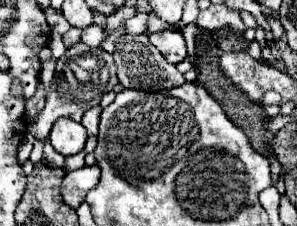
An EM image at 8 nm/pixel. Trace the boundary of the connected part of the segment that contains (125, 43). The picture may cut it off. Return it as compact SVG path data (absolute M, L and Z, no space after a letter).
M121 35L115 43L113 59L117 65L117 77L123 87L129 89L143 89L143 91L163 91L163 89L173 89L185 83L185 77L177 71L175 65L171 65L159 49L155 49L147 37L137 37L137 35Z

